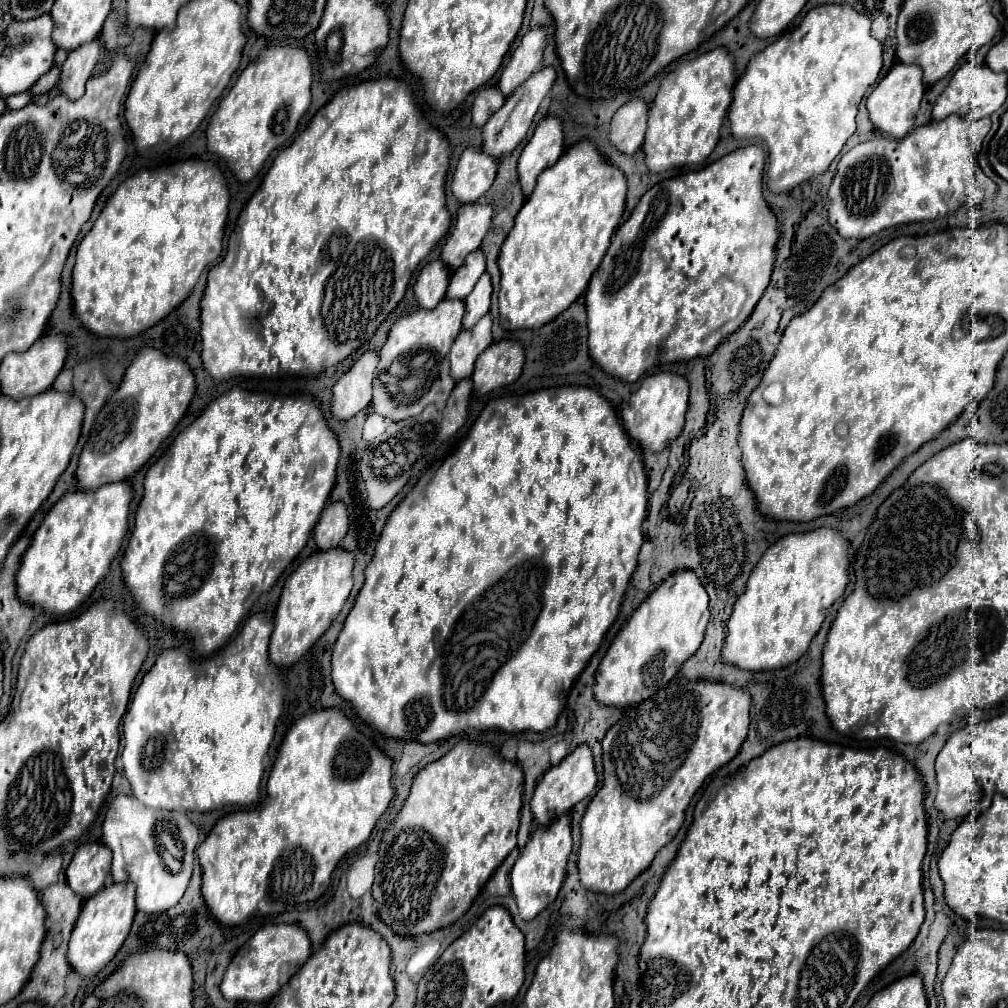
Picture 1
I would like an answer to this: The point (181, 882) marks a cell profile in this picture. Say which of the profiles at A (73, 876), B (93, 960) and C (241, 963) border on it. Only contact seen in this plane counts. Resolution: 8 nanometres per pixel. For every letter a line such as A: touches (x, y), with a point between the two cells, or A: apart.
A: touches (111, 857)
B: touches (135, 890)
C: apart

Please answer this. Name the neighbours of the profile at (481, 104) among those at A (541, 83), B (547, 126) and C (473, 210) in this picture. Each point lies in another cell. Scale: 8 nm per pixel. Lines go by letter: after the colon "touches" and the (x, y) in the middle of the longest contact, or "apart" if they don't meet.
A: touches (494, 112)
B: apart
C: apart

